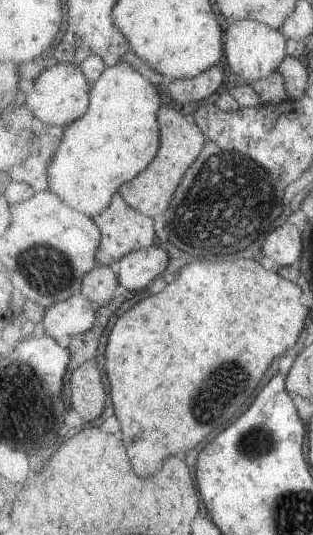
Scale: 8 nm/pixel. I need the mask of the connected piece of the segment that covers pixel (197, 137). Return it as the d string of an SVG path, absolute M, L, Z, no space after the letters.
M163 106L159 110L158 120L162 129L162 144L158 156L143 173L123 185L119 192L133 209L147 214L150 218L161 220L161 215L169 209L169 203L171 203L183 175L193 165L193 161L201 155L206 144L206 137L197 123L191 123L187 114L182 113L181 110L177 111L177 109Z

